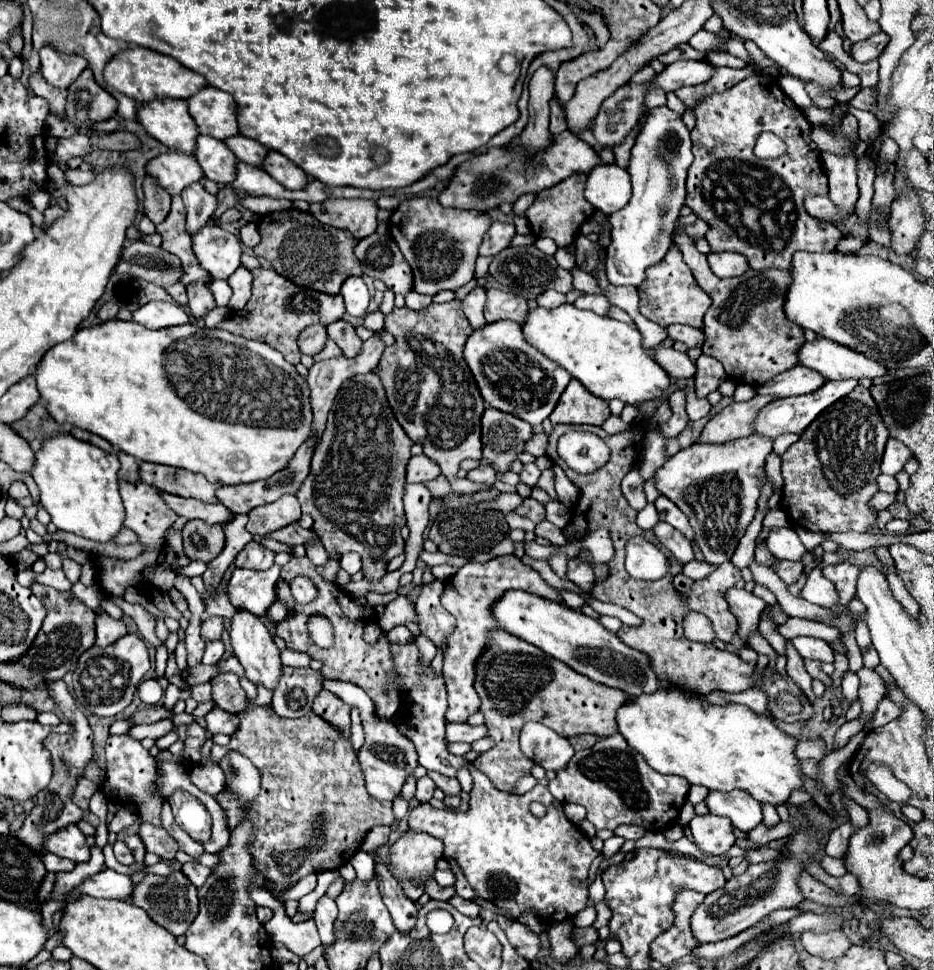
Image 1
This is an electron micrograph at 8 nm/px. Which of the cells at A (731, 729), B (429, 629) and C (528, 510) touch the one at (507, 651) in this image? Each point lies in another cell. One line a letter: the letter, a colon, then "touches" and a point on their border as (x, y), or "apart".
A: touches (617, 711)
B: apart
C: apart

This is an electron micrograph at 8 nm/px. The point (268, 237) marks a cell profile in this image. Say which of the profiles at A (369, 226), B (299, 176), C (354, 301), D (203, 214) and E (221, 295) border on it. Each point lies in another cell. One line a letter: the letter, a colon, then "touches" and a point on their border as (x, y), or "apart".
A: touches (333, 226)
B: apart
C: touches (347, 279)
D: apart
E: apart

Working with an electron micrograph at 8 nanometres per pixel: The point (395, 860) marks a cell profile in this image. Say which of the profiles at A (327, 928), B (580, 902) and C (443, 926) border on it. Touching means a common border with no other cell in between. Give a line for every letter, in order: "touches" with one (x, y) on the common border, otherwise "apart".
A: apart
B: touches (431, 835)
C: apart

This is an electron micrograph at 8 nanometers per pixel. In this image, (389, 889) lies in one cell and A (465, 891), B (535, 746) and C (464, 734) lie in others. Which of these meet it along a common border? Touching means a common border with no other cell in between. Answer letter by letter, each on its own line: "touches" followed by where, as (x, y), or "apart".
A: apart
B: apart
C: apart

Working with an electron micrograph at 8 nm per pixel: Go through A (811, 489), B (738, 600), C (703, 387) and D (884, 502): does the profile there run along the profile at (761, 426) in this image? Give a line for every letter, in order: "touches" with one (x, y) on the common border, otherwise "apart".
A: touches (826, 408)
B: apart
C: apart
D: apart

